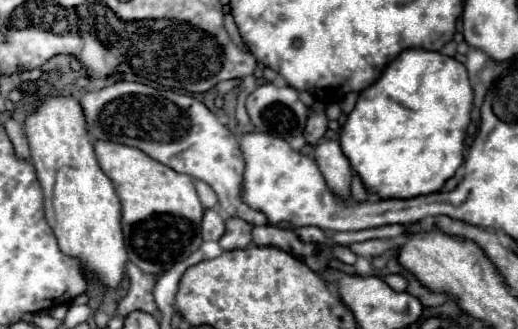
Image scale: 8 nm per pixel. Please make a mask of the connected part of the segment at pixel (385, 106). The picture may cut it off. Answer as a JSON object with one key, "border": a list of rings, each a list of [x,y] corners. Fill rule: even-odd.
{"border":[[[405,49],[383,69],[381,77],[373,85],[359,93],[359,101],[341,129],[341,149],[367,189],[377,191],[379,197],[411,199],[429,195],[439,191],[463,163],[463,141],[471,121],[471,107],[473,89],[463,63],[439,51]]]}

